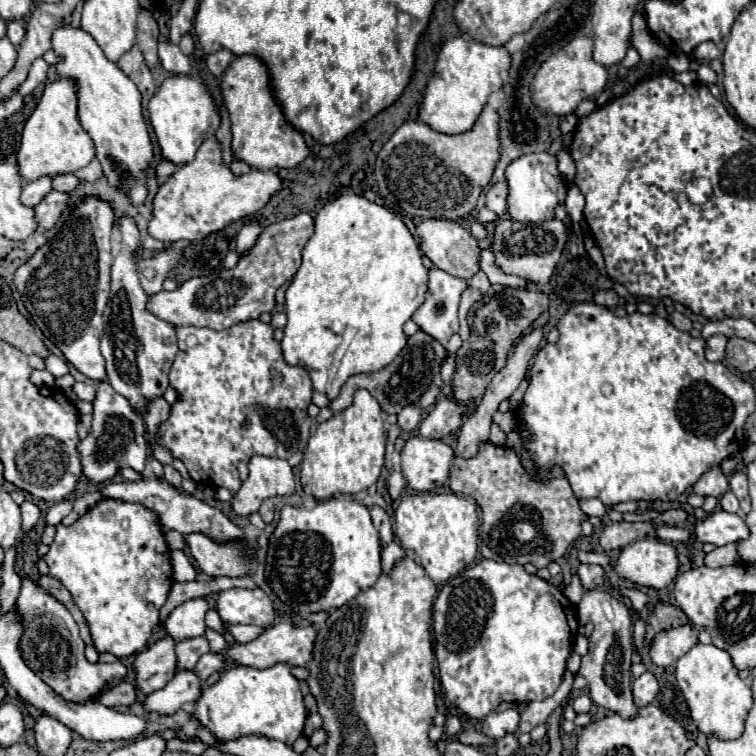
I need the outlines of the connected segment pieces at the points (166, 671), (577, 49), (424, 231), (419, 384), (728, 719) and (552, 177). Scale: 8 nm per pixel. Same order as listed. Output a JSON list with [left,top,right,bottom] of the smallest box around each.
[[134,637,176,695],[530,37,608,115],[416,219,480,279],[328,331,446,413],[676,643,752,739],[506,151,566,223]]

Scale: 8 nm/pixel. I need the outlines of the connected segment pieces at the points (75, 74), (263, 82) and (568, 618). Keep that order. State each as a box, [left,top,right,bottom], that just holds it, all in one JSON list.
[[52,21,152,205],[220,55,308,171],[434,559,576,719]]

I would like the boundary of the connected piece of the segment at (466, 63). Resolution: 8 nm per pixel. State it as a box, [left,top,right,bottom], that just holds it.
[418,37,510,133]

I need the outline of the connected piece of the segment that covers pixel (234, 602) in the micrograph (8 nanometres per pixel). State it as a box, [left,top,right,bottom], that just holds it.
[216,589,276,627]

